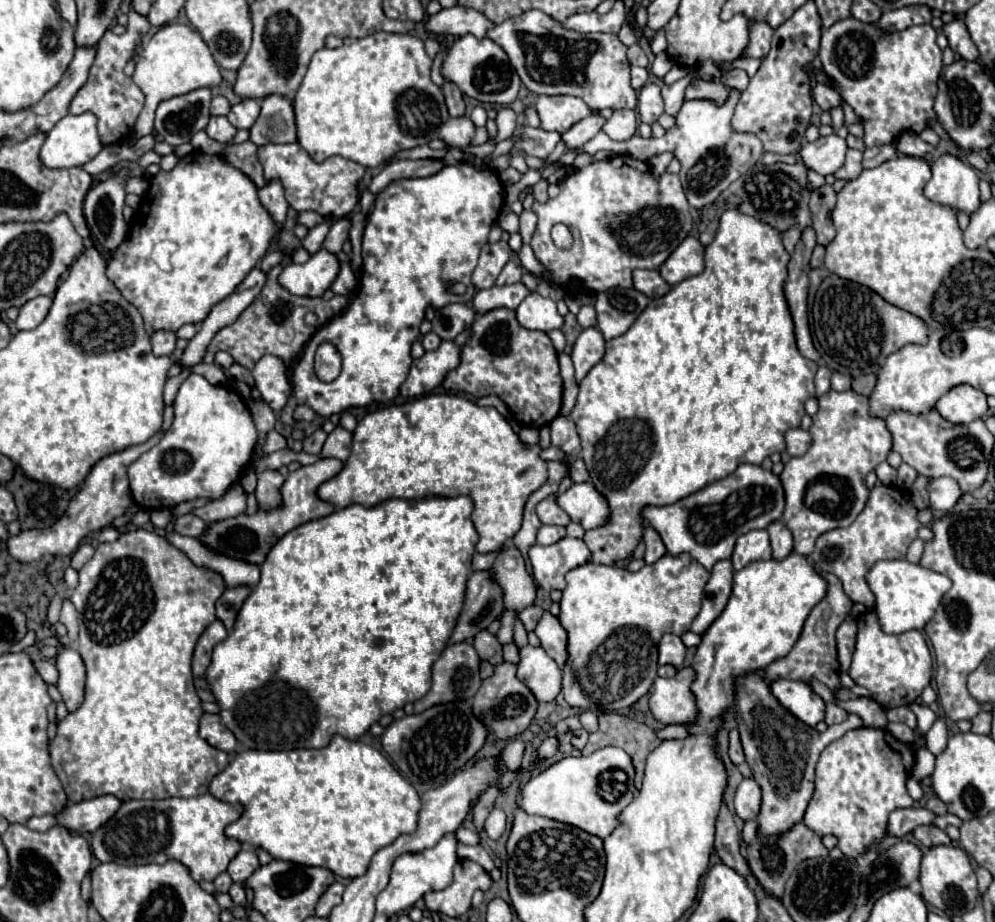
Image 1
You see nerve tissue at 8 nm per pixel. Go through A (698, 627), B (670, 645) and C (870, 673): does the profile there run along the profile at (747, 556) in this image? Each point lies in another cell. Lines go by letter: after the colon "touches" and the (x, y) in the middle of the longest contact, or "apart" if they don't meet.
A: touches (732, 565)
B: apart
C: apart

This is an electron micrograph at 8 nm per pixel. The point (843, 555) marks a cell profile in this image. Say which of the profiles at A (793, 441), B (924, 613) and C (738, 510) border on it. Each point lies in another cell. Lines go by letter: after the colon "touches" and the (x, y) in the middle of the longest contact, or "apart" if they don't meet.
A: apart
B: touches (870, 570)
C: apart

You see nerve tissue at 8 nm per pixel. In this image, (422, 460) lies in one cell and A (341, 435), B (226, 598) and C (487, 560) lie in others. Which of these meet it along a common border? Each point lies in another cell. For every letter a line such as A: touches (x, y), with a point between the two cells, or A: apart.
A: touches (351, 447)
B: apart
C: touches (487, 552)

